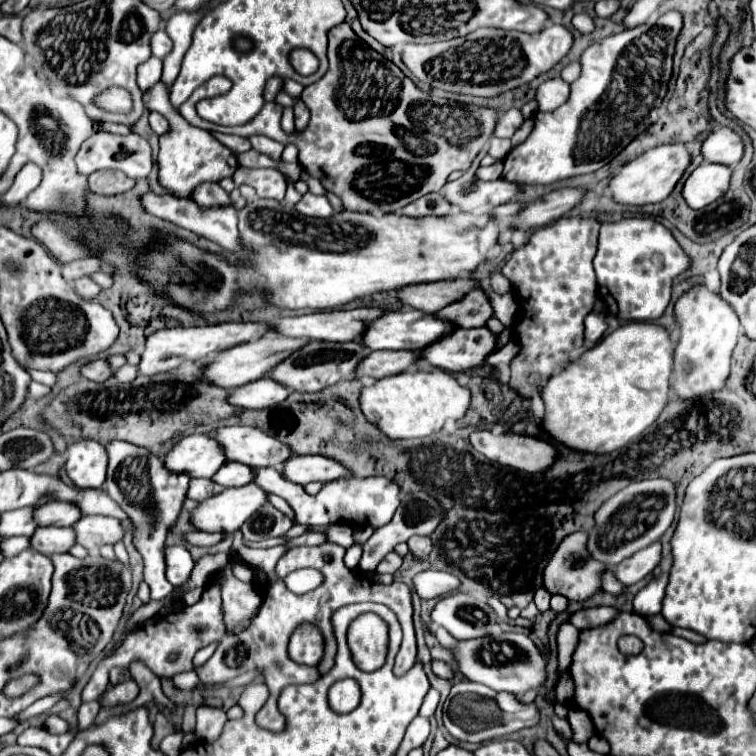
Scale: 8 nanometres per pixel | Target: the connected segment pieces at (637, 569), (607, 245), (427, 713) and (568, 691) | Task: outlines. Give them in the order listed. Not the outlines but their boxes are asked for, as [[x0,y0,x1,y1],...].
[[616,543,662,585],[594,219,692,321],[420,689,440,717],[556,669,574,705]]

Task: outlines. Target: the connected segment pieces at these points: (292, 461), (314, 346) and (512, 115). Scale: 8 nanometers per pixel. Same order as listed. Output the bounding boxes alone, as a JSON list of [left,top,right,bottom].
[[282,455,348,485],[268,341,370,393],[494,109,524,137]]

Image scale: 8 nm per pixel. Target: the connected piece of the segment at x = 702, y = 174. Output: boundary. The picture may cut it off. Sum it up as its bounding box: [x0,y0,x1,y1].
[684,163,732,209]

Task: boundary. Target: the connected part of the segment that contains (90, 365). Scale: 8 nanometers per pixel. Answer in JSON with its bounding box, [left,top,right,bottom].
[80,359,112,383]

